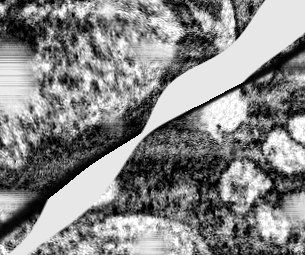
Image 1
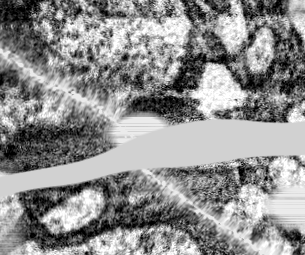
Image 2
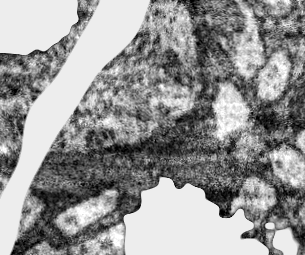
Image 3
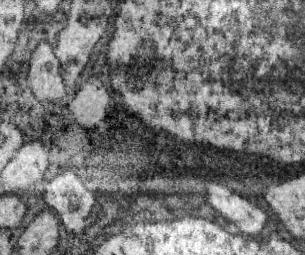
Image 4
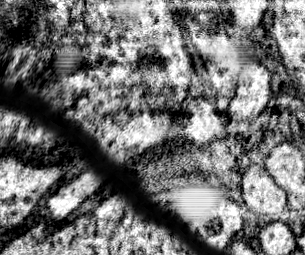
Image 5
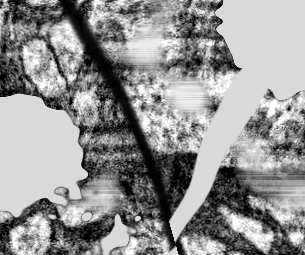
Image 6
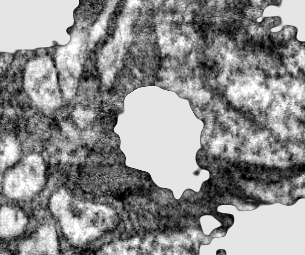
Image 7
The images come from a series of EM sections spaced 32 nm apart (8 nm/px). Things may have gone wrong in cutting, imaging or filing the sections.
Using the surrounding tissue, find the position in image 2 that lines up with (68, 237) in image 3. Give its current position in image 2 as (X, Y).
(52, 242)

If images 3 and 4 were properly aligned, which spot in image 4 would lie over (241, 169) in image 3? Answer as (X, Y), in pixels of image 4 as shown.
(79, 161)

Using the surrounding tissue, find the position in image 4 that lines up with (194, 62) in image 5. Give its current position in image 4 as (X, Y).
(101, 50)

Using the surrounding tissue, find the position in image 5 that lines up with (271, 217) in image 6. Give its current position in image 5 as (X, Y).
(48, 186)

